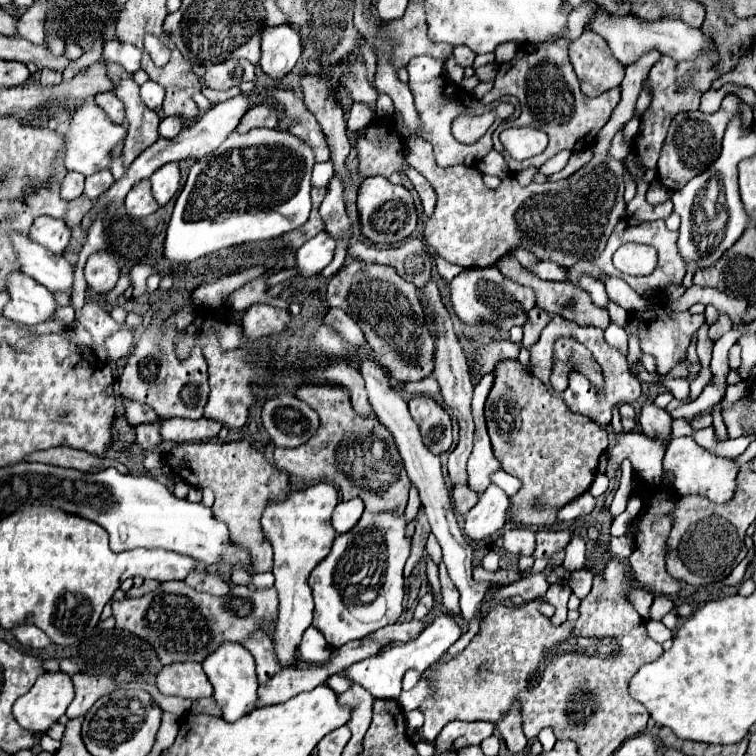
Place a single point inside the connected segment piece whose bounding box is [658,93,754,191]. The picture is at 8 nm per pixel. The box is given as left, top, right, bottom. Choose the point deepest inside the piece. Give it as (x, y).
(694, 140)

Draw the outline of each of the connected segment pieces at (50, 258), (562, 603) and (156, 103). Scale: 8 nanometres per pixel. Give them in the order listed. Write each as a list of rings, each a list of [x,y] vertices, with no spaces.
[[[20,233],[12,235],[12,243],[18,253],[22,271],[28,277],[44,285],[50,293],[64,293],[72,297],[74,267],[62,255],[54,255],[52,251],[46,251],[42,245],[30,241]]]
[[[553,584],[550,585],[548,591],[543,595],[543,599],[547,600],[555,608],[555,613],[551,617],[554,625],[560,625],[567,620],[567,603],[571,594],[572,591],[568,584]]]
[[[146,81],[142,87],[140,87],[140,97],[142,101],[146,103],[146,107],[150,109],[160,109],[162,101],[164,101],[164,87],[154,83],[154,81]]]

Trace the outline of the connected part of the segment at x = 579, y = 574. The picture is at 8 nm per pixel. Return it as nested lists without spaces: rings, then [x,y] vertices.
[[[580,569],[580,571],[574,571],[572,573],[572,577],[570,577],[570,587],[572,587],[572,591],[580,597],[580,599],[584,599],[588,593],[590,593],[590,589],[592,589],[592,571],[588,571],[588,569]]]

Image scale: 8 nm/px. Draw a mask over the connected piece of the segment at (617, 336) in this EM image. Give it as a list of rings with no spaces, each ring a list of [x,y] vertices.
[[[610,323],[606,329],[604,329],[604,337],[610,345],[614,345],[616,349],[620,349],[624,355],[626,355],[626,349],[628,349],[628,335],[622,327],[618,327],[616,323]]]

